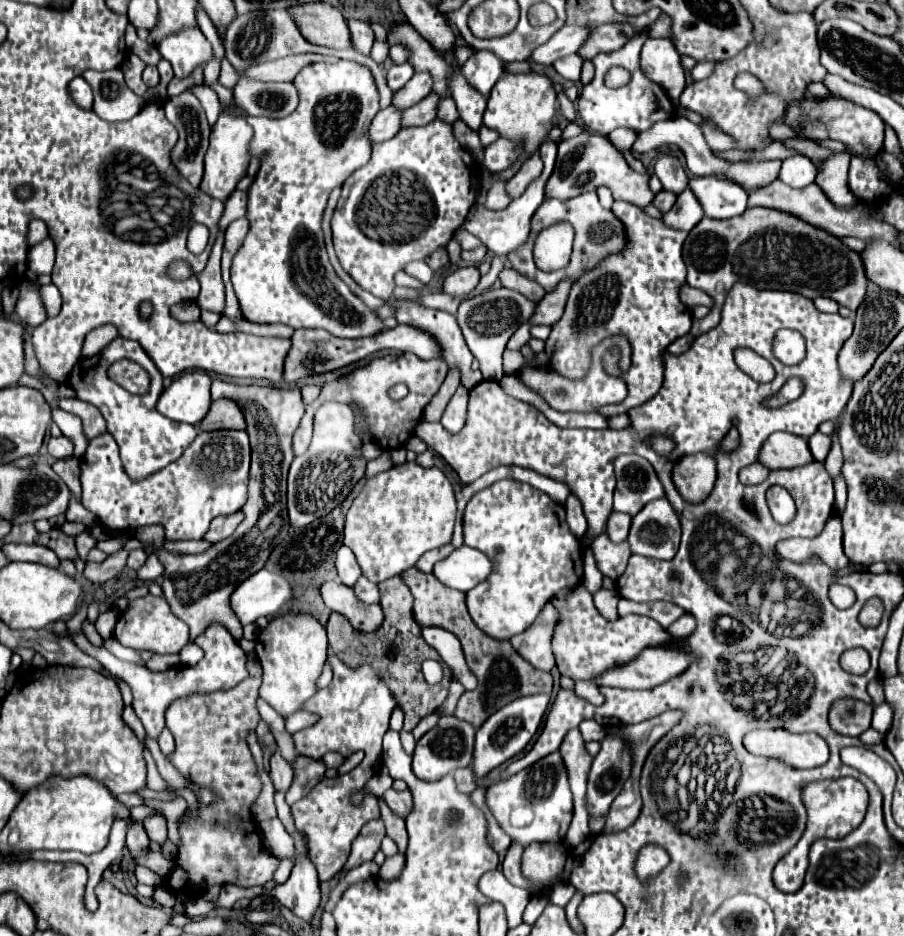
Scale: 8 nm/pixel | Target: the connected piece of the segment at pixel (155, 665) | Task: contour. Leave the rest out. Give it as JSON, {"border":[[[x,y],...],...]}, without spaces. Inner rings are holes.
{"border":[[[154,655],[148,663],[146,663],[146,667],[150,669],[150,671],[166,671],[168,667],[174,667],[174,665],[178,665],[180,663],[180,655],[172,655],[172,657],[158,657],[158,655]]]}

